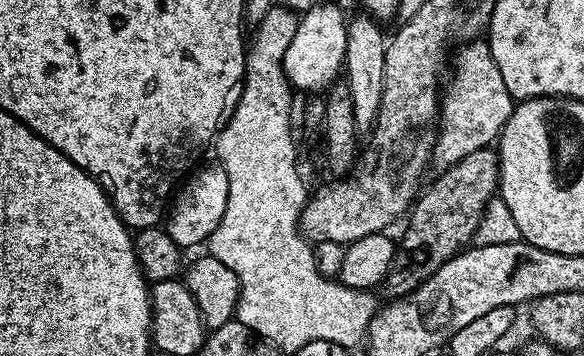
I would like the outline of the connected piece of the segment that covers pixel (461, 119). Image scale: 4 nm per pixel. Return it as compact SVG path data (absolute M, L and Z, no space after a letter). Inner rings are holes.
M477 39L462 45L455 53L454 75L441 96L441 116L435 147L432 149L433 166L443 171L466 155L491 146L500 136L513 113L516 101L503 82L502 71L494 61L485 40Z

